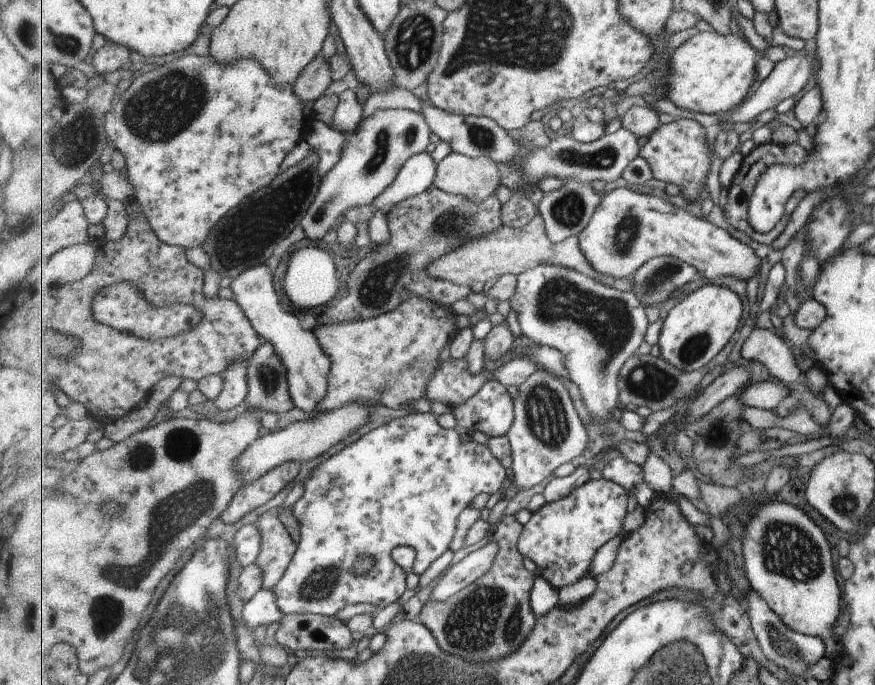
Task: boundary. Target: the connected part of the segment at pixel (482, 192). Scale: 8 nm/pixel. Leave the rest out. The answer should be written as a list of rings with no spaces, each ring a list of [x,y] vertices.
[[[453,152],[439,163],[436,184],[452,195],[461,195],[481,203],[497,194],[501,174],[497,163],[490,158],[471,158]]]

